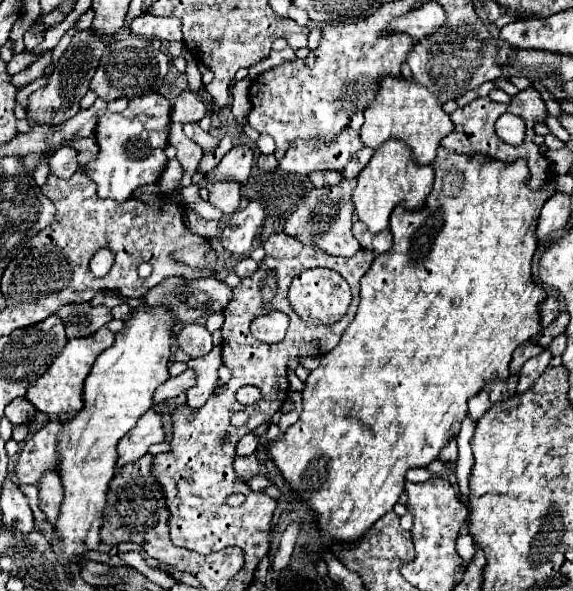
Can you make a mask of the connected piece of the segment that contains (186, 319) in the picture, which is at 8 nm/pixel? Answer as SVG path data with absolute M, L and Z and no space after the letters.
M167 277L161 285L153 287L143 299L147 299L145 303L149 305L159 303L169 307L181 323L195 323L197 319L205 319L217 311L223 311L231 301L231 295L233 295L233 289L215 277L203 277L197 281L187 281L183 277Z

